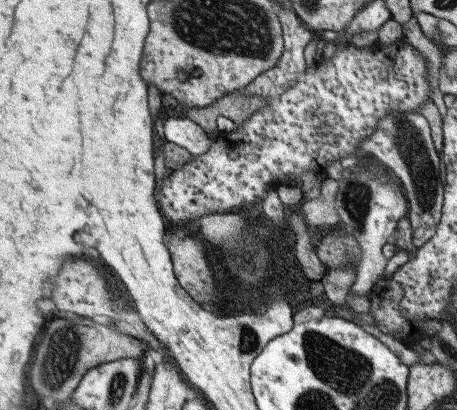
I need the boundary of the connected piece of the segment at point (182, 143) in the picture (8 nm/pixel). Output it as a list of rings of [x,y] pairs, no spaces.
[[[170,117],[164,126],[166,141],[186,149],[192,156],[203,155],[213,143],[208,133],[188,117]]]

